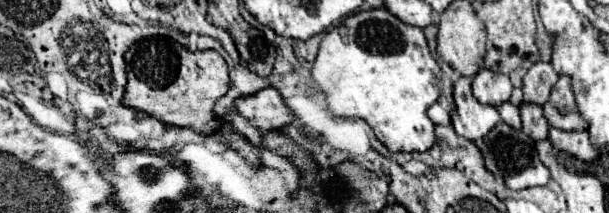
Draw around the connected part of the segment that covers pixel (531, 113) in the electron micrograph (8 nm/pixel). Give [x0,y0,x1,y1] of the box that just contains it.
[520,103,550,141]

